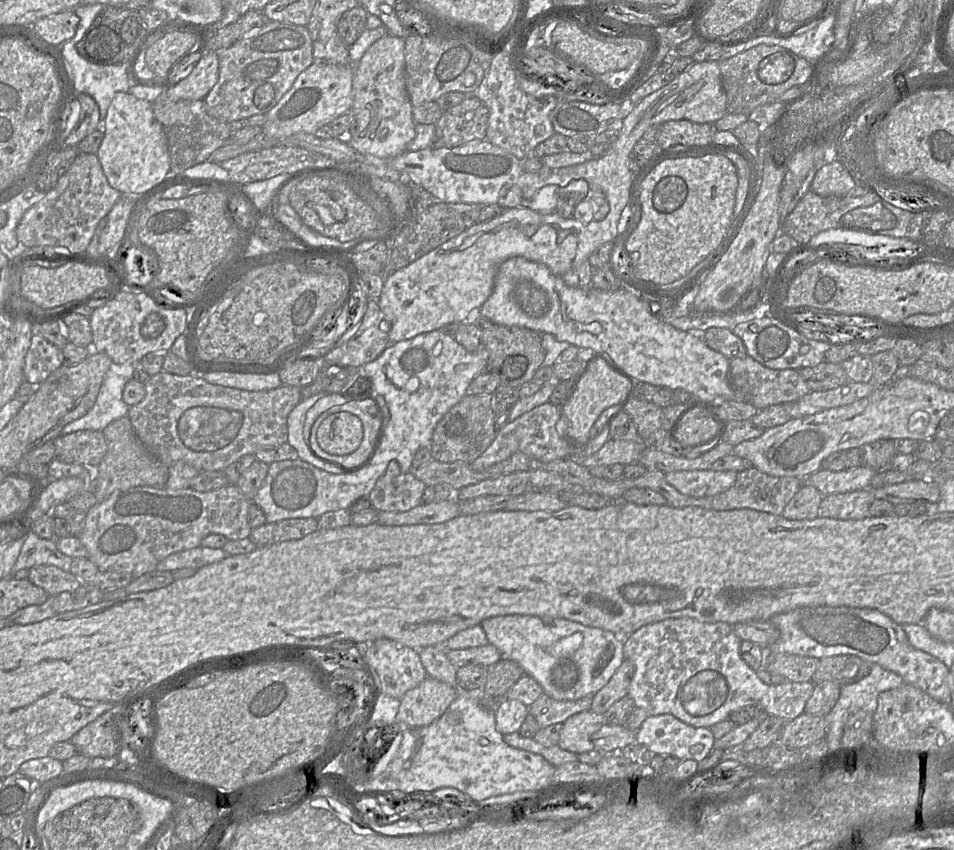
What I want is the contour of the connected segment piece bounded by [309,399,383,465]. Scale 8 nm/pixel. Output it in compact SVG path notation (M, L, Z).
M362 399L362 400L349 400L346 403L331 407L330 409L323 412L314 422L311 428L310 440L309 440L309 447L312 452L316 453L320 457L327 459L327 455L324 454L324 451L320 448L317 442L317 430L321 423L326 419L329 415L337 413L337 412L351 412L358 416L361 420L362 424L364 424L365 432L370 432L370 439L371 439L371 450L370 452L358 463L358 465L362 464L366 461L369 456L372 454L373 450L375 449L382 430L383 430L383 422L382 422L382 413L380 408L378 407L377 403L373 399Z

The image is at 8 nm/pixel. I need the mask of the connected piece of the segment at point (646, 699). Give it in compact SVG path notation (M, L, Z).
M671 618L645 625L624 638L624 657L634 665L627 695L635 707L644 709L648 716L671 714L693 727L710 728L727 720L732 712L747 706L754 706L764 714L780 717L784 721L793 720L804 713L814 683L786 681L778 685L765 684L742 659L741 642L732 626L725 622L706 623L692 618Z

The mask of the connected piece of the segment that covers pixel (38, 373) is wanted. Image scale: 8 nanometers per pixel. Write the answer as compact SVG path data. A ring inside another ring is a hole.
M37 326L36 330L34 331L32 338L31 338L31 344L30 347L26 353L25 357L25 365L24 365L24 379L26 382L30 384L41 384L43 381L47 379L47 377L52 374L54 371L56 371L58 368L60 368L63 365L63 355L61 353L61 349L50 343L48 340L46 340L38 331Z

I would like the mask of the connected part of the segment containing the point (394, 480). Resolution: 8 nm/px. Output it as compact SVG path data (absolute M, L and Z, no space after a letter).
M391 460L367 499L376 511L405 512L422 503L425 488L412 472L402 473L399 463Z

